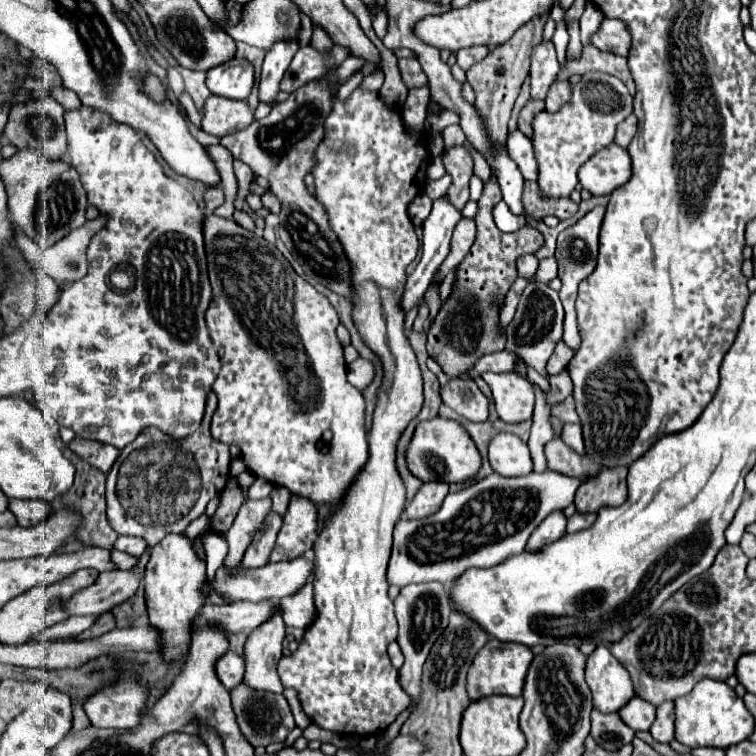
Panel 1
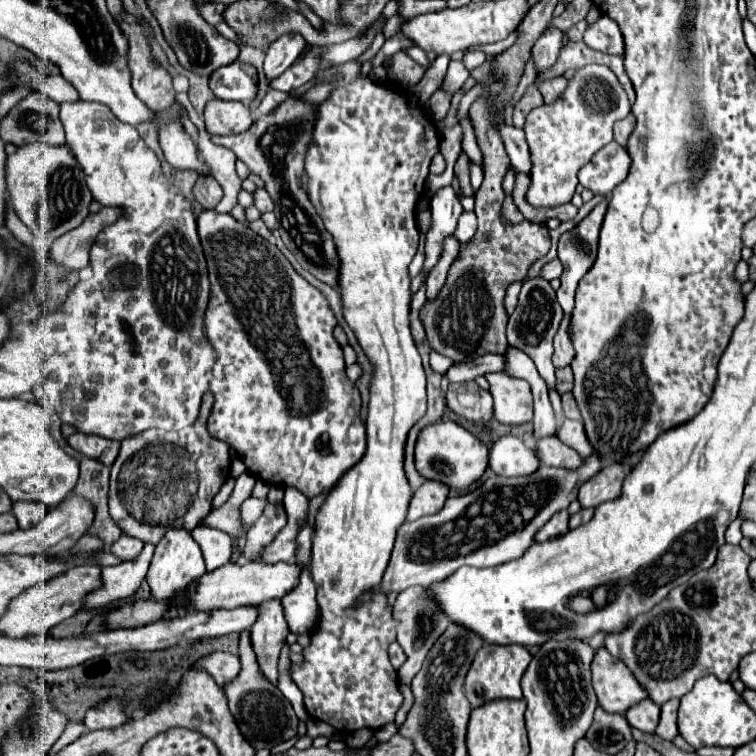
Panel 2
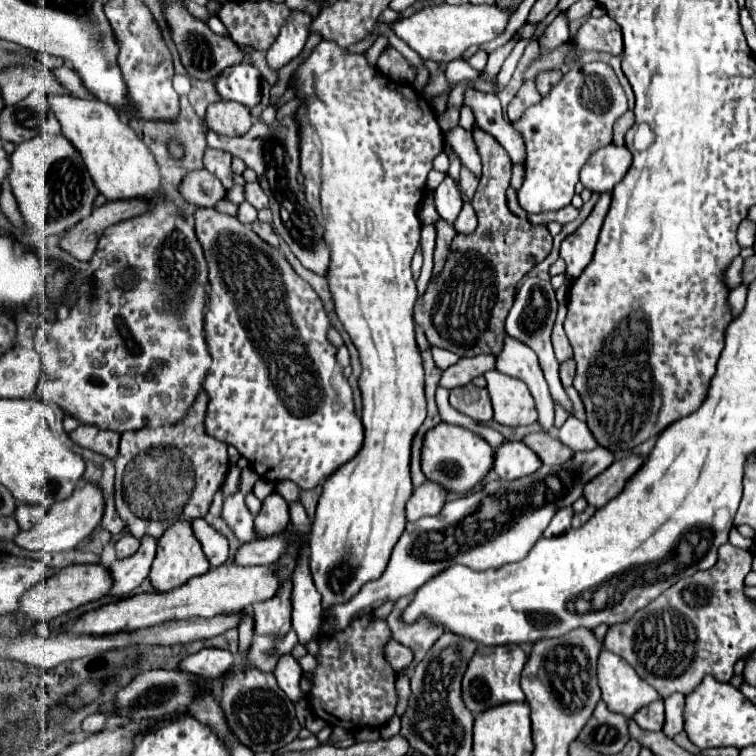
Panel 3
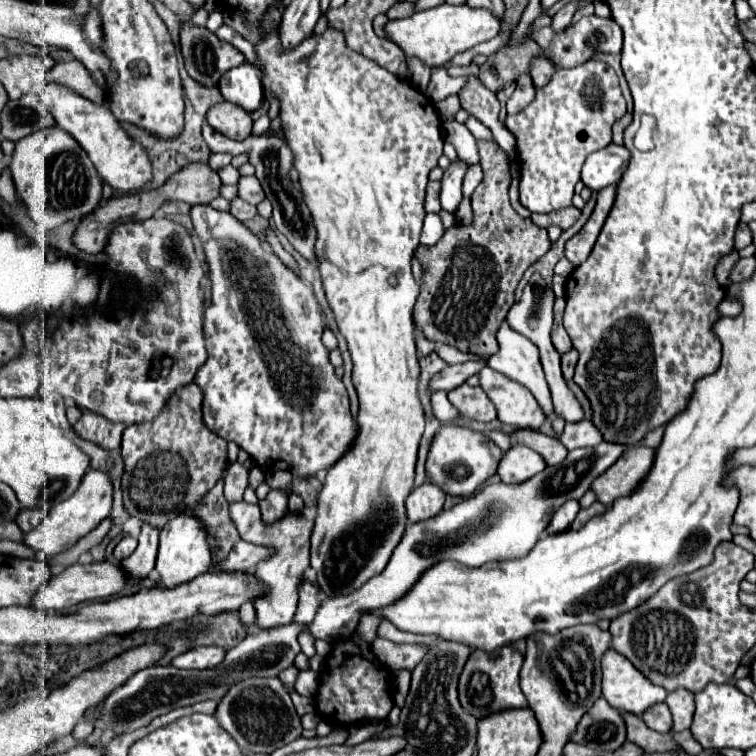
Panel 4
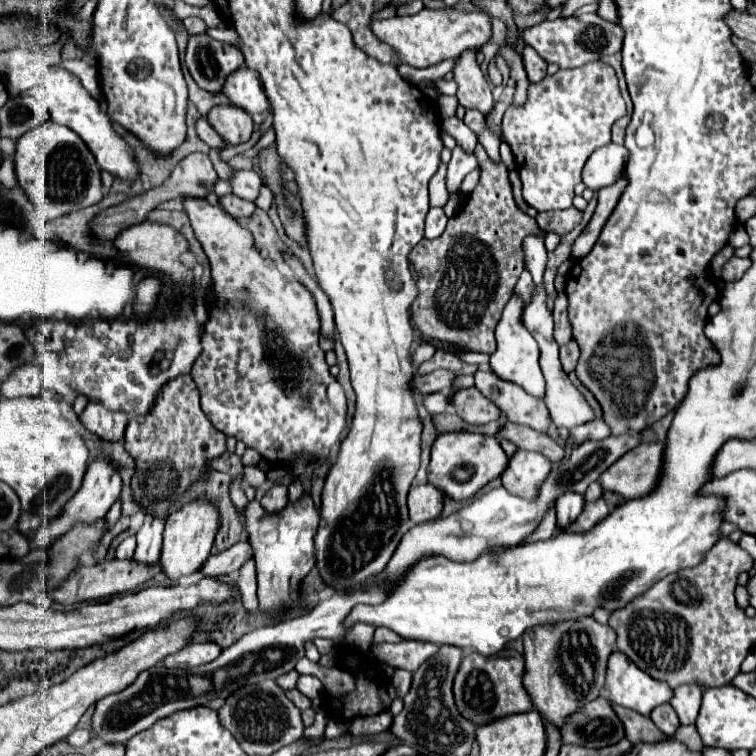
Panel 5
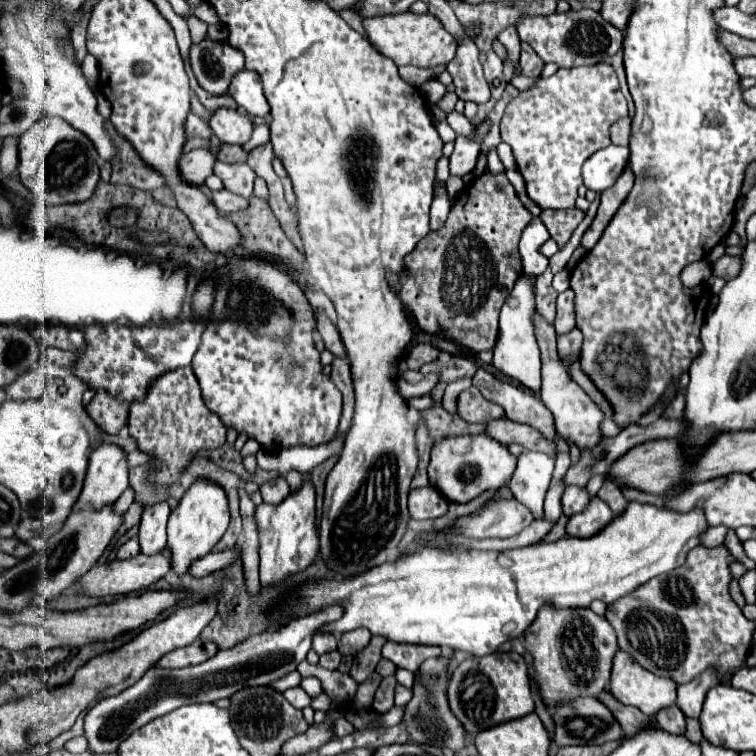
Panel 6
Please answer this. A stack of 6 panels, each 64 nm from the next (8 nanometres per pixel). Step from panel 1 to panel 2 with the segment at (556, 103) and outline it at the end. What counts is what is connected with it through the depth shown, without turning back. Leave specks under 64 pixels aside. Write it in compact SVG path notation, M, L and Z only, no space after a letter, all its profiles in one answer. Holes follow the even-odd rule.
M558 76L558 78L552 78L552 80L542 80L538 84L538 90L544 96L544 102L556 100L562 94L564 88L566 88L566 78L564 76Z

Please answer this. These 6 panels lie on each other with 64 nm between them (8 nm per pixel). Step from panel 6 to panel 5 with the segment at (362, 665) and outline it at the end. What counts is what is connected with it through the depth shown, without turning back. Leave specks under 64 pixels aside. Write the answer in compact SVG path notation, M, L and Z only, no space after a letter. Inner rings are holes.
M378 628L376 632L374 632L374 646L376 644L384 644L384 642L400 642L402 638L400 636L396 636L392 630L386 630L386 628Z

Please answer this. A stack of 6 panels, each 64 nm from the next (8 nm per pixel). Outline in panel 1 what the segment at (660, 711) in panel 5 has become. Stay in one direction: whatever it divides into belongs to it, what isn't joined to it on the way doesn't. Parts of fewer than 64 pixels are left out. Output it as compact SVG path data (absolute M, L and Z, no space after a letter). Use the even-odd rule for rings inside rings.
M632 698L624 708L620 708L618 714L632 730L648 730L656 718L656 706L648 704L646 700Z

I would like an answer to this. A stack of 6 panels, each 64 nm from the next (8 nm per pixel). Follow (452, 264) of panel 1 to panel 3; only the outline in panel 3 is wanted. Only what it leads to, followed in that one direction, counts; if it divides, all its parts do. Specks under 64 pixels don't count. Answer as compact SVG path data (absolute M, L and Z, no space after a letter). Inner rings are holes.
M464 202L462 210L460 210L460 216L456 218L454 228L458 232L472 232L472 228L476 228L476 214L474 214L474 208L472 208L470 202Z

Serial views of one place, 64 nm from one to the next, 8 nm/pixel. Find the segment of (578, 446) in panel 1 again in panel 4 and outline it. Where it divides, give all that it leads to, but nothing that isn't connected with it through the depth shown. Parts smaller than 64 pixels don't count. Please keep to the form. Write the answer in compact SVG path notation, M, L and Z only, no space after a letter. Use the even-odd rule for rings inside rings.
M589 400L580 402L582 408L584 408L584 420L582 422L568 424L564 427L564 432L560 436L560 442L568 448L568 450L574 450L574 448L584 448L584 446L596 446L602 442L602 436L600 436L600 430L596 430L596 426L592 422L592 416L590 416L591 404Z

